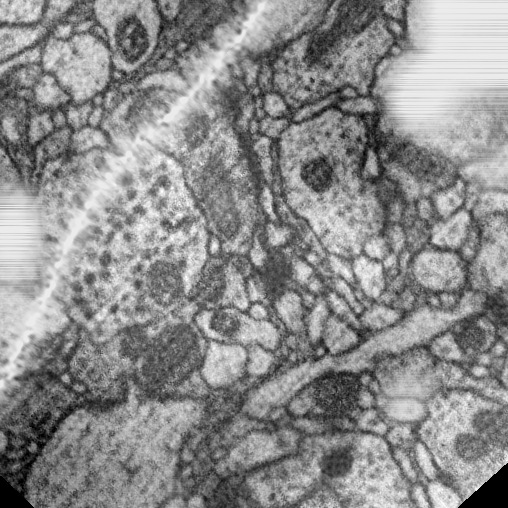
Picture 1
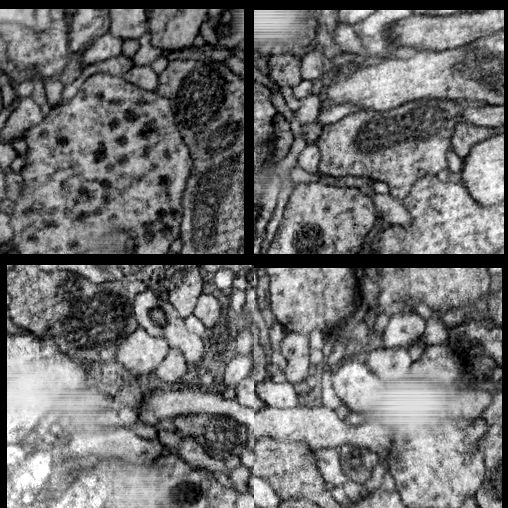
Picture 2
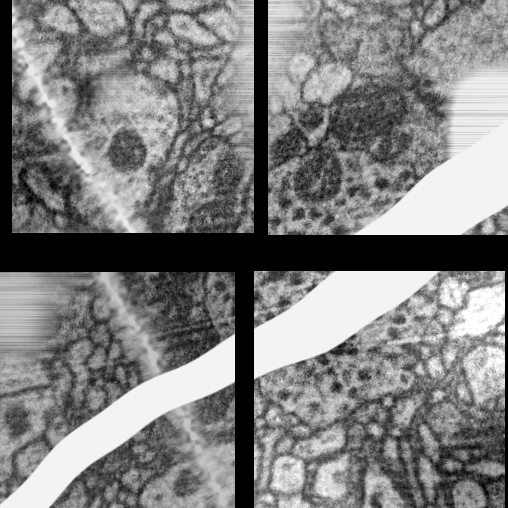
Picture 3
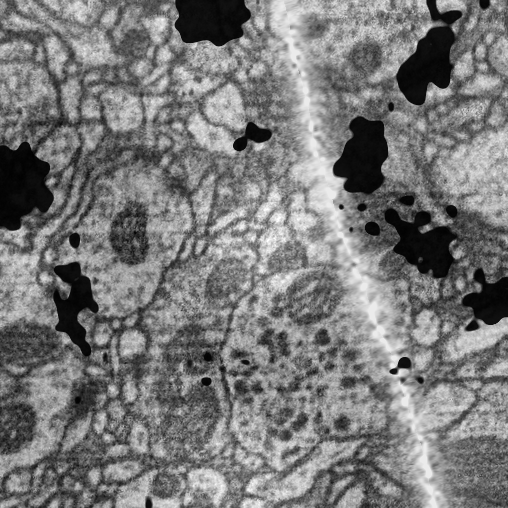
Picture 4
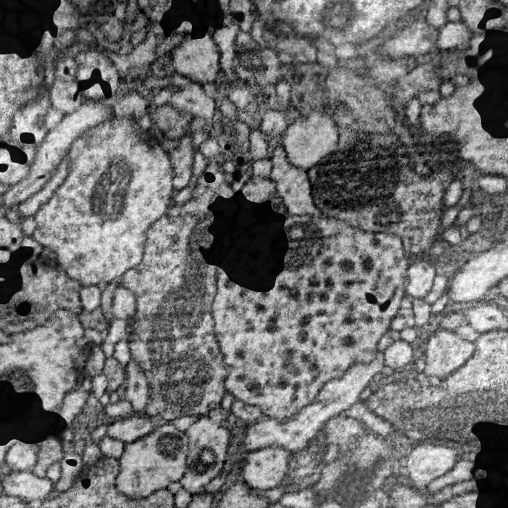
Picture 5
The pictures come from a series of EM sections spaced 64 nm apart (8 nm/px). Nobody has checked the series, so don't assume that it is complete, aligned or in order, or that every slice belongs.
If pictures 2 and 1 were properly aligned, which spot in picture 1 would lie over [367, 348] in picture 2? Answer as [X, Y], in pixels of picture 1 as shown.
[425, 231]

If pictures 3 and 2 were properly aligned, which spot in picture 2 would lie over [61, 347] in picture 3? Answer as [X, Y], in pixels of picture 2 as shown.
[347, 114]

